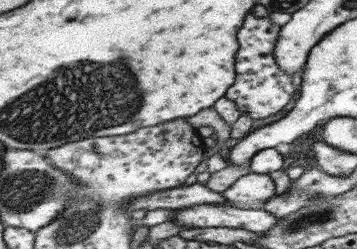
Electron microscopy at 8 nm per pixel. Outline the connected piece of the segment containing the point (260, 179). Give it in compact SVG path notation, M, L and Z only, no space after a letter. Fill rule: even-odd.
M252 173L242 177L234 184L228 191L224 192L224 195L228 197L228 204L239 208L250 209L265 207L265 203L270 201L275 195L275 183L272 181L270 174Z

